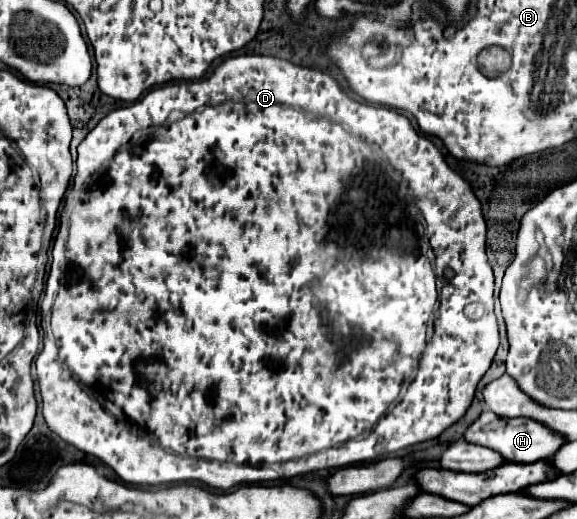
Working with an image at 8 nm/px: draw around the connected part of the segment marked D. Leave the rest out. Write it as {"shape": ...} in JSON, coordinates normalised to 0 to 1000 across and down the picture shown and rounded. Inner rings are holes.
{"shape":[[[421,104],[390,112],[369,135],[369,143],[359,146],[359,150],[317,154],[317,158],[303,158],[303,162],[293,162],[293,166],[265,170],[241,197],[234,197],[227,204],[217,204],[217,208],[206,208],[206,212],[196,212],[192,220],[185,220],[147,262],[147,270],[133,281],[133,335],[130,335],[127,362],[113,378],[113,387],[114,393],[106,410],[101,447],[92,468],[92,474],[95,474],[99,455],[106,455],[106,462],[113,466],[113,509],[106,516],[99,516],[99,513],[92,516],[90,503],[75,576],[68,592],[78,659],[75,659],[75,674],[64,682],[61,701],[64,701],[64,738],[68,748],[71,748],[71,763],[75,763],[75,805],[81,813],[81,821],[99,840],[106,840],[113,852],[127,855],[130,863],[137,863],[137,867],[144,867],[151,875],[161,875],[172,886],[179,886],[220,933],[269,936],[269,933],[303,933],[303,929],[345,925],[345,929],[355,929],[359,936],[369,936],[376,944],[400,944],[400,940],[407,940],[414,933],[470,929],[470,925],[504,921],[504,917],[532,913],[532,909],[546,909],[546,906],[594,902],[594,898],[608,898],[608,894],[619,894],[619,890],[629,890],[629,886],[633,890],[653,886],[653,882],[660,882],[667,875],[685,875],[695,863],[709,863],[716,855],[757,844],[768,829],[775,829],[782,817],[789,817],[809,794],[809,786],[816,782],[816,771],[823,763],[823,748],[827,748],[830,732],[837,728],[837,721],[847,713],[851,694],[858,686],[858,674],[865,671],[867,645],[865,636],[861,636],[861,613],[858,613],[856,601],[856,528],[851,513],[847,513],[847,505],[844,505],[844,489],[841,489],[841,424],[837,424],[837,412],[834,412],[834,393],[830,393],[827,378],[820,374],[816,358],[771,312],[768,297],[754,285],[754,277],[747,270],[740,270],[737,262],[719,254],[712,235],[695,216],[678,212],[678,208],[664,208],[664,204],[643,204],[643,200],[633,200],[633,197],[615,197],[563,139],[553,139],[553,135],[542,135],[542,131],[529,131],[529,127],[515,127],[515,123],[497,119],[490,112],[480,112],[480,108]],[[560,320],[563,320],[563,347],[567,347],[567,355],[581,355],[581,362],[563,362],[563,347],[553,347],[553,339],[560,339]],[[594,355],[646,355],[657,370],[664,370],[664,366],[671,370],[671,362],[674,362],[674,378],[667,378],[667,385],[664,385],[664,374],[657,374],[657,378],[594,378],[594,370],[588,370],[588,362],[594,366]],[[546,370],[567,370],[567,385],[553,385],[553,378],[546,378]],[[737,424],[740,424],[738,457],[744,459],[750,489],[754,489],[754,516],[747,513],[747,493],[737,489],[744,482],[737,482],[733,447],[726,443],[730,435],[723,435],[726,428],[737,430],[738,435]],[[747,570],[754,570],[761,586],[757,586],[757,601],[754,601],[754,620],[750,620],[750,651],[740,663],[737,659],[737,640],[740,640],[740,620],[747,613]],[[716,721],[719,721],[719,728],[709,740],[705,759],[695,767],[695,775],[688,775],[674,790],[674,782],[688,771],[698,736],[709,732]]]}

